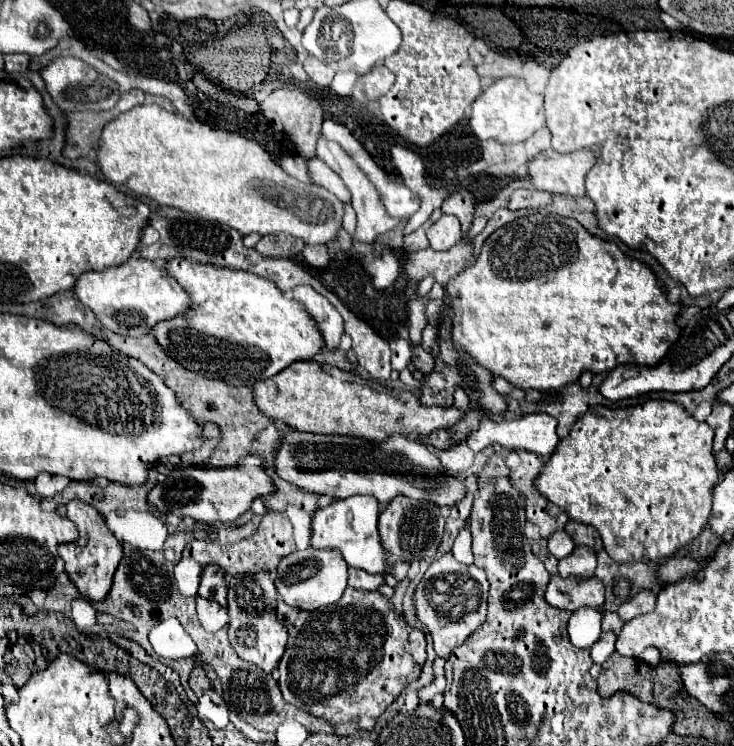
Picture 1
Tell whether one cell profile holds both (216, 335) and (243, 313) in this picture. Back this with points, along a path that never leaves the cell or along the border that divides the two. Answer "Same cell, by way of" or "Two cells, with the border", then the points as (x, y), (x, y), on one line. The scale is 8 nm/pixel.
Same cell, by way of (221, 315)

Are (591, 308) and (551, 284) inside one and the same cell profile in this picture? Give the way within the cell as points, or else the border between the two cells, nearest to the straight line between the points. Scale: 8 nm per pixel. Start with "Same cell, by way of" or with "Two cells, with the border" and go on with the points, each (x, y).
Same cell, by way of (585, 305), (576, 291)

